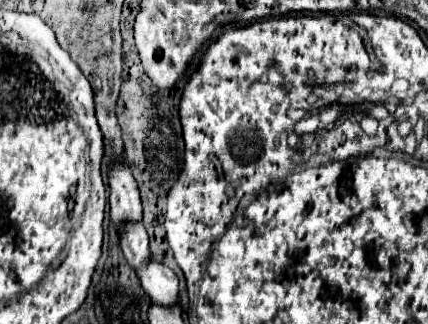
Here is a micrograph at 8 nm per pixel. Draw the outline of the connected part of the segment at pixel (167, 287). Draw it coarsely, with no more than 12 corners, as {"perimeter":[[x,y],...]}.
{"perimeter":[[150,257],[136,273],[154,303],[178,301],[178,277]]}

